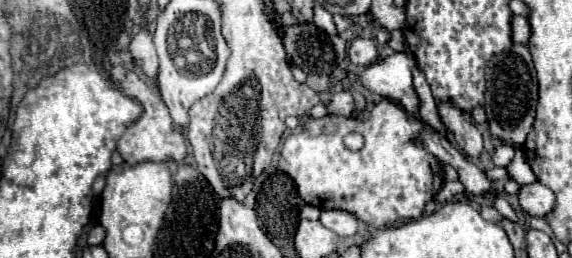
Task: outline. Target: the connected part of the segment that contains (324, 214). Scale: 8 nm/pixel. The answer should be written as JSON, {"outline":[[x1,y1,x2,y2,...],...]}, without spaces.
{"outline":[[321,210,321,222,339,236,353,236,359,226,359,222,343,210]]}

